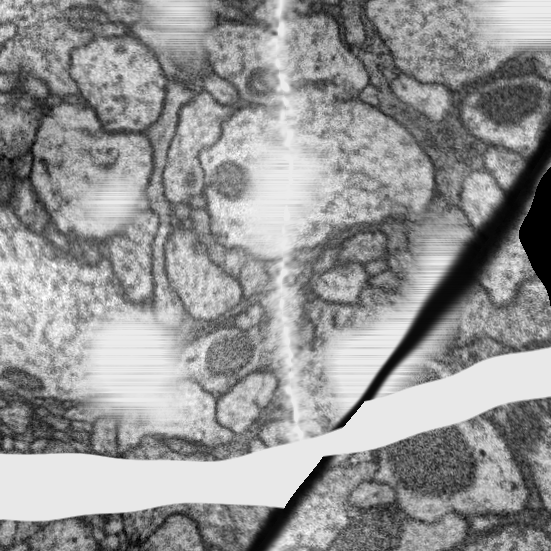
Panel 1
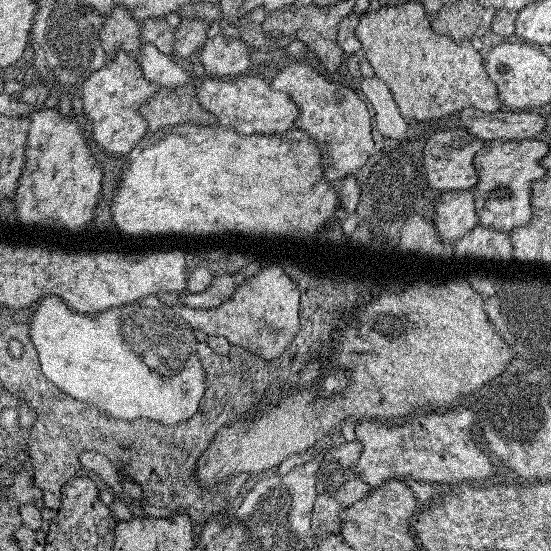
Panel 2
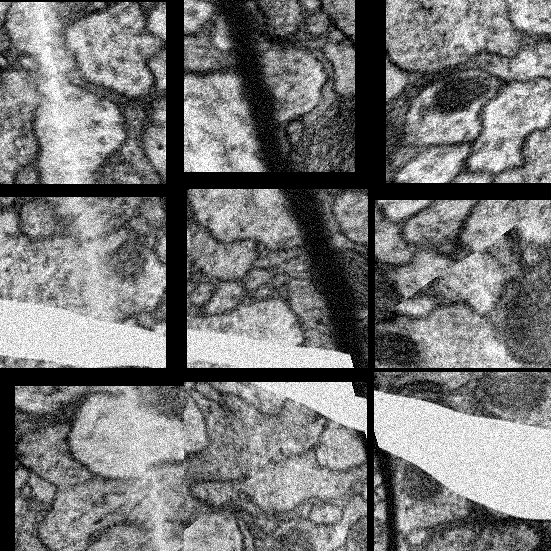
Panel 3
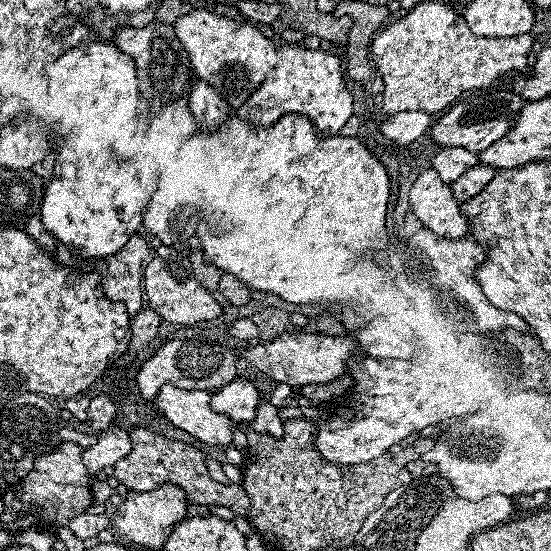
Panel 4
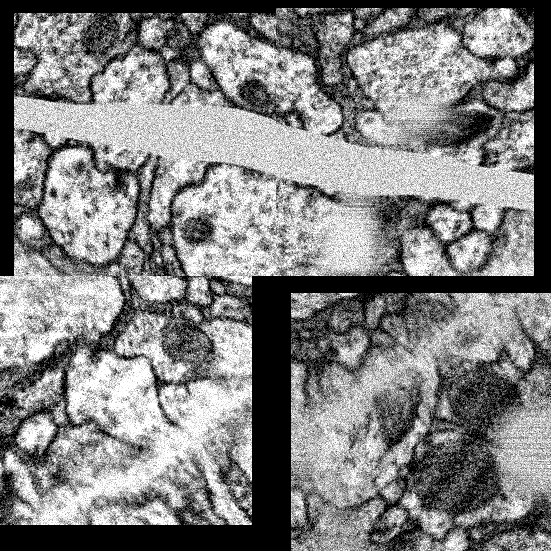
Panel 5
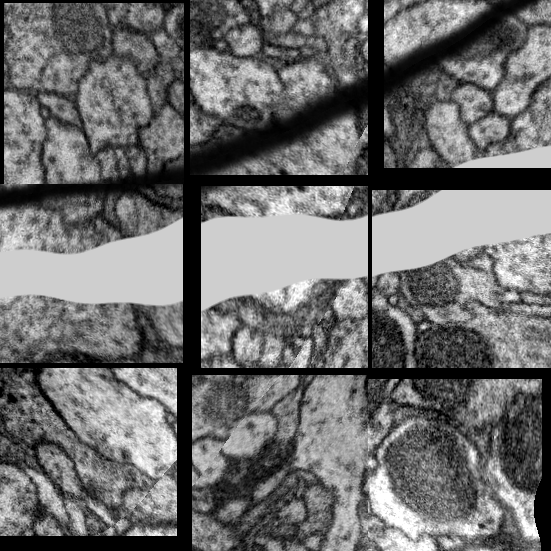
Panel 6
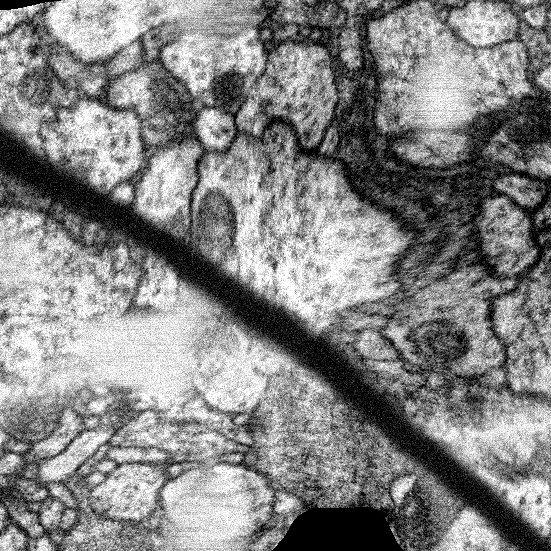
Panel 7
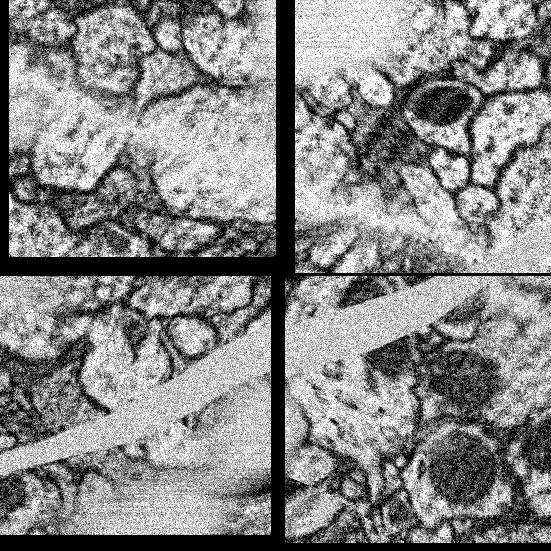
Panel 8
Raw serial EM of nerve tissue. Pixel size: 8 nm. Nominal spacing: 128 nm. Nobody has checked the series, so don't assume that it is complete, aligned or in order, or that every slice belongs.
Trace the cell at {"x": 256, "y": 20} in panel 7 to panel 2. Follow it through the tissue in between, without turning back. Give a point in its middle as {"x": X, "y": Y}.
{"x": 221, "y": 57}

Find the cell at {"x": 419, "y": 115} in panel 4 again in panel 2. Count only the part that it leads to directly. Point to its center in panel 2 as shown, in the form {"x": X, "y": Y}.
{"x": 390, "y": 121}

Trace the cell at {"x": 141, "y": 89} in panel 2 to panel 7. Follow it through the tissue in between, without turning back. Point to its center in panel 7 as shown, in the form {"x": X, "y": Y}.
{"x": 101, "y": 151}

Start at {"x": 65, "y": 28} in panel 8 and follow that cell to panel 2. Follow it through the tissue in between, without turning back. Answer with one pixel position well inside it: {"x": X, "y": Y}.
{"x": 67, "y": 43}

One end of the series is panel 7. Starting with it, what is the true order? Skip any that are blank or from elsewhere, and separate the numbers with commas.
7, 4, 1, 5, 6, 8, 3, 2

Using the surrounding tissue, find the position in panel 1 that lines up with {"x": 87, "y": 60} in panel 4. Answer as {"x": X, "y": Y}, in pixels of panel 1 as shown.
{"x": 109, "y": 57}

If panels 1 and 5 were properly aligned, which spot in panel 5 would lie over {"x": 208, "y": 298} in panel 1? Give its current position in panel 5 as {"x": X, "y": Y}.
{"x": 156, "y": 286}

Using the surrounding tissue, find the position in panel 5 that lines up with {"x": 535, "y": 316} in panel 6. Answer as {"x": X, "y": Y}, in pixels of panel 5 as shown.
{"x": 550, "y": 366}

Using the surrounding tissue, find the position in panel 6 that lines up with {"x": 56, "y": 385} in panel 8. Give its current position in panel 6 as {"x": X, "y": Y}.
{"x": 1, "y": 388}

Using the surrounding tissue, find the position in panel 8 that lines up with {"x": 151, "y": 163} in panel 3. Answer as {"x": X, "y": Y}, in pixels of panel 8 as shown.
{"x": 139, "y": 160}

